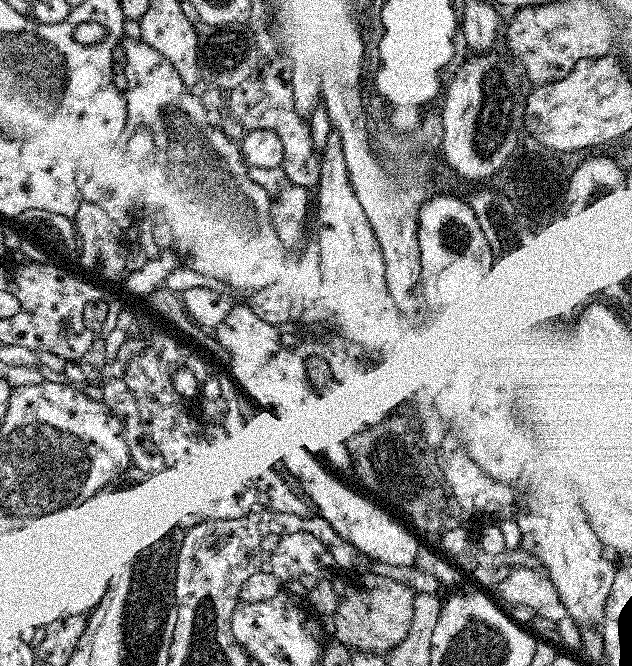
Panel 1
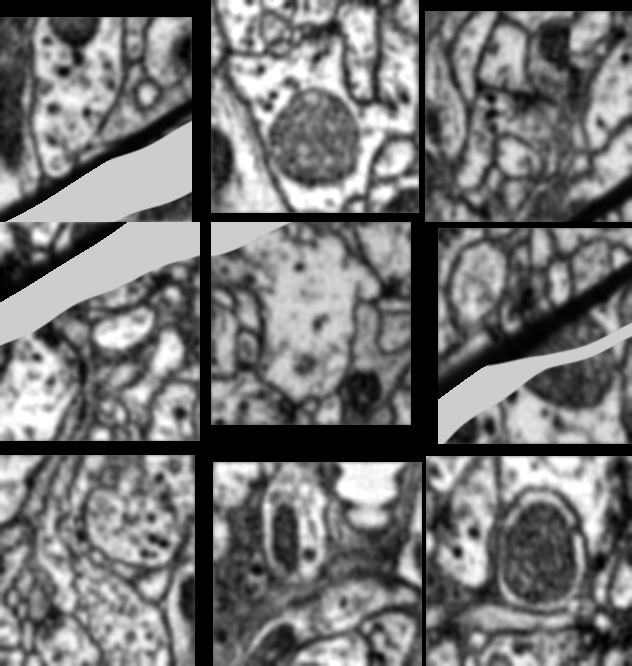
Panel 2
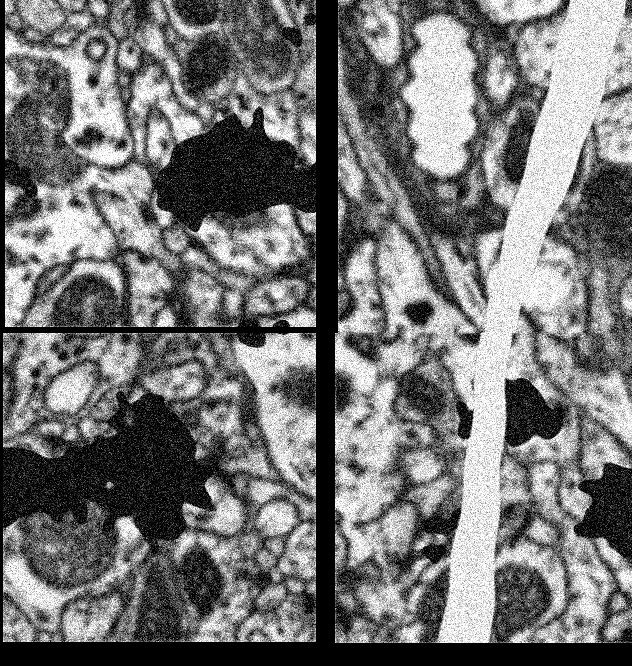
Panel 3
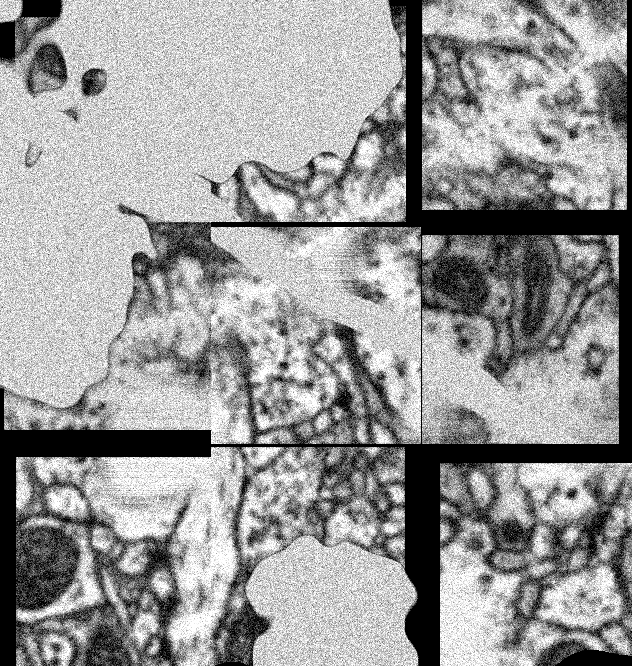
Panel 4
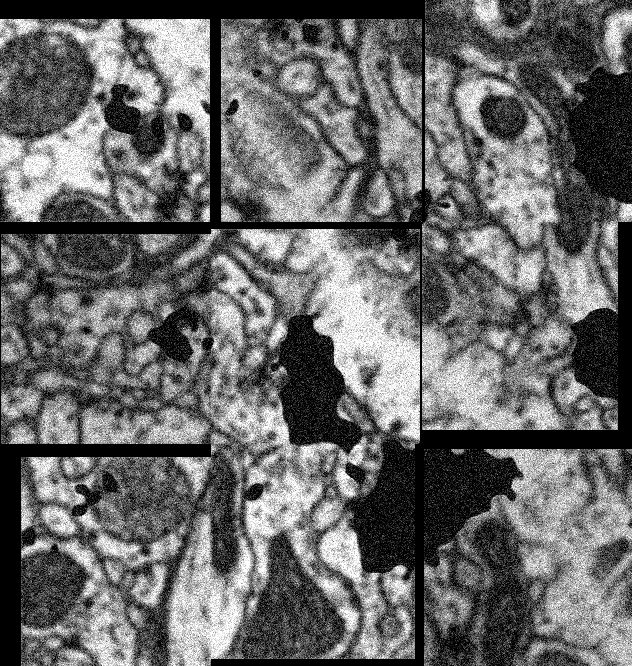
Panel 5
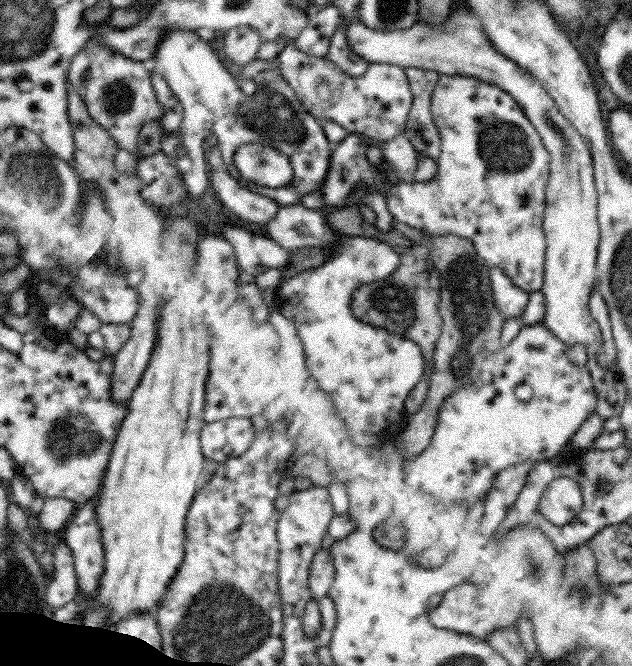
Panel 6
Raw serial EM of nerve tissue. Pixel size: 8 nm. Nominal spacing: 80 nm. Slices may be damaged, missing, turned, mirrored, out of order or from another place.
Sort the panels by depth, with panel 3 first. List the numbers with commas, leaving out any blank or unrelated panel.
3, 1, 5, 2, 4, 6

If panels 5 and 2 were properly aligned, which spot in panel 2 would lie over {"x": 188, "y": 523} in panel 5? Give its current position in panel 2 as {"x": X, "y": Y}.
{"x": 272, "y": 174}

